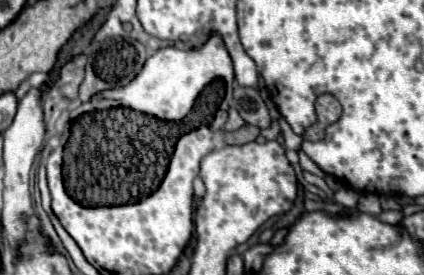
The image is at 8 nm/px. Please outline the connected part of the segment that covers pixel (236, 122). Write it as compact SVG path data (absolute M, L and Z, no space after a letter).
M232 107L230 109L230 117L228 117L228 121L226 121L226 125L224 125L224 129L222 131L226 131L226 133L230 133L230 131L238 131L240 127L244 127L246 123L242 121L242 117L238 115L238 111Z

